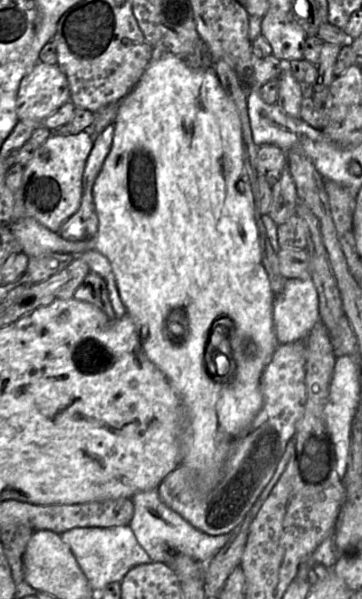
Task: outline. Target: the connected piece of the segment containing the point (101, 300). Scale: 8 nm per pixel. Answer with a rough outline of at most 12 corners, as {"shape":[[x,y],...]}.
{"shape":[[93,271],[85,276],[73,297],[117,318],[105,280]]}

